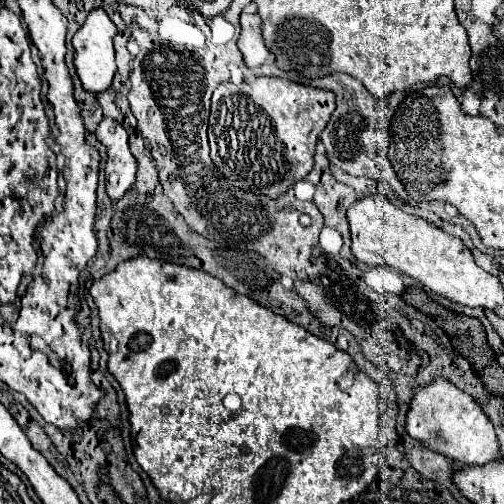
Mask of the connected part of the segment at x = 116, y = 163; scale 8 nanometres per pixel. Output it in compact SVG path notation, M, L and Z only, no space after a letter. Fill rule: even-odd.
M103 119L95 131L99 143L107 147L107 165L105 165L105 187L111 201L117 201L133 185L137 163L129 151L129 135L123 131L123 125L113 119Z

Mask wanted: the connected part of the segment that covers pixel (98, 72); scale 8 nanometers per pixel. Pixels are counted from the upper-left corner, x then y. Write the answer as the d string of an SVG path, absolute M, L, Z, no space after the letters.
M93 9L83 27L73 35L73 63L75 63L75 69L77 69L77 75L81 79L81 85L83 85L83 91L87 93L101 93L109 87L117 67L115 67L115 49L113 49L113 37L117 33L117 27L115 23L107 17L107 13L103 9Z

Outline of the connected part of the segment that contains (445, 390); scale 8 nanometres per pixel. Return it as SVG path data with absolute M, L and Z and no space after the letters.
M435 377L431 383L413 387L411 391L413 397L409 399L409 411L405 421L405 431L411 439L419 441L431 451L449 457L455 463L483 465L501 457L493 423L469 393L461 391L443 377Z

